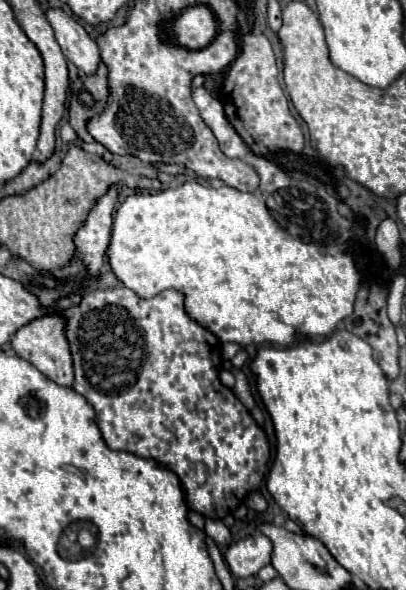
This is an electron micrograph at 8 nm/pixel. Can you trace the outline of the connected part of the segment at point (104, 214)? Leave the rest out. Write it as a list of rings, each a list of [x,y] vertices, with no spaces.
[[[111,186],[111,190],[95,204],[87,216],[85,226],[75,234],[77,252],[83,256],[83,262],[91,276],[97,276],[103,266],[103,256],[111,238],[111,212],[115,208],[117,194],[119,188]]]

